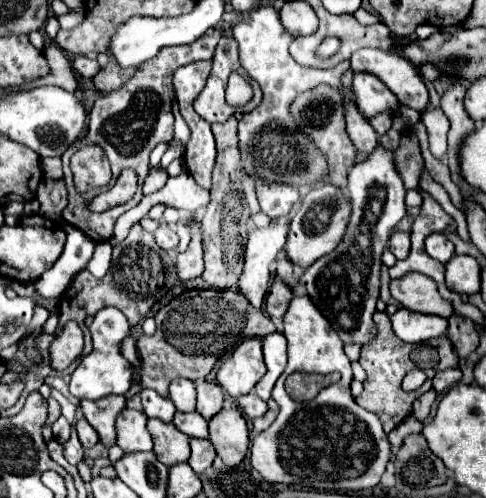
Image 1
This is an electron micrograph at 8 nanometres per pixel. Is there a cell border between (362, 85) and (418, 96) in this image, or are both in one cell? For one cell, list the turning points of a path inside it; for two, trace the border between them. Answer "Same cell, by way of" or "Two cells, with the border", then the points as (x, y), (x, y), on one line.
Two cells, with the border (354, 73), (368, 72), (377, 76), (397, 96), (401, 104)

